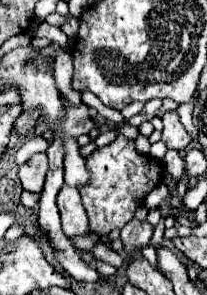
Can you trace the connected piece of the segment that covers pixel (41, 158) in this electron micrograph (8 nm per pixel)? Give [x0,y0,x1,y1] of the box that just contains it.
[19,153,47,193]

